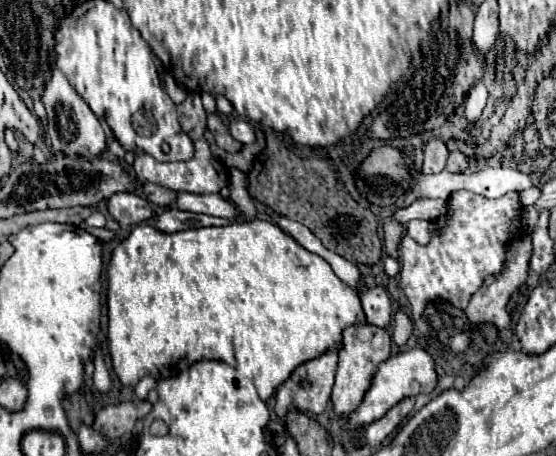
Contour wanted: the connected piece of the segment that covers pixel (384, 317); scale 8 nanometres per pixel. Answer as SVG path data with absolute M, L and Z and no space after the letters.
M370 286L364 292L358 292L358 298L362 302L366 322L374 324L378 328L386 328L392 318L392 304L390 304L390 292L384 286Z

